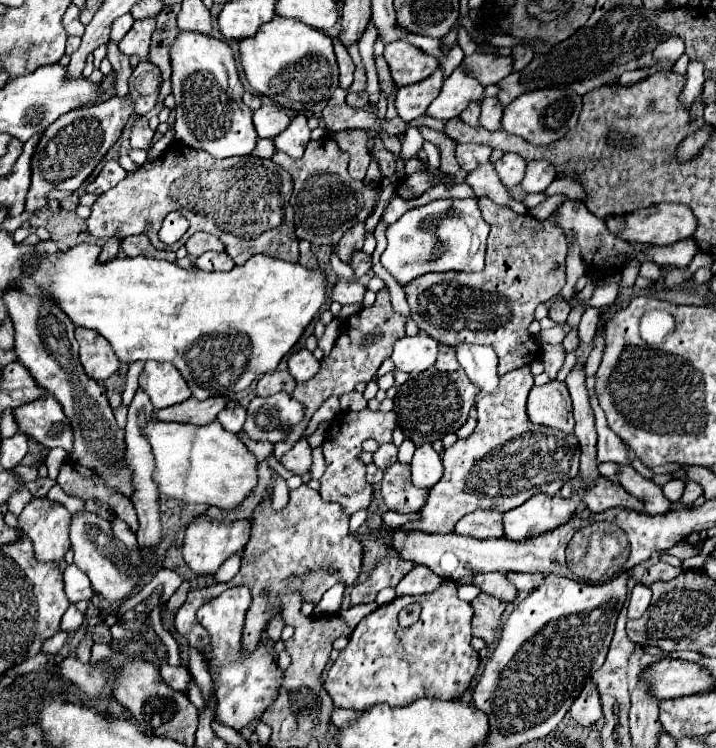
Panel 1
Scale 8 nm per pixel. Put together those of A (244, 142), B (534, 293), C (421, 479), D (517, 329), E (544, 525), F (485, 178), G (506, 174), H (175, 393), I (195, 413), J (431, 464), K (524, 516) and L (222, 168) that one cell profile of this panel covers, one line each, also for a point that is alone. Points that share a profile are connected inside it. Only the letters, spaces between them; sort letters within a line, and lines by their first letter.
A
B D
C J
E K
F
G
H
I
L

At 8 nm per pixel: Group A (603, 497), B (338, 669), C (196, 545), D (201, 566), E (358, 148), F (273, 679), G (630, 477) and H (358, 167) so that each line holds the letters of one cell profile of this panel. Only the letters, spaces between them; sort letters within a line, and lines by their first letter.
A
B
C D
E H
F
G

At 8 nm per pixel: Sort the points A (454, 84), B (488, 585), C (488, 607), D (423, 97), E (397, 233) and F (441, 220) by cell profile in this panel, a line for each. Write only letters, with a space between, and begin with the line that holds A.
A
B
C
D
E F

